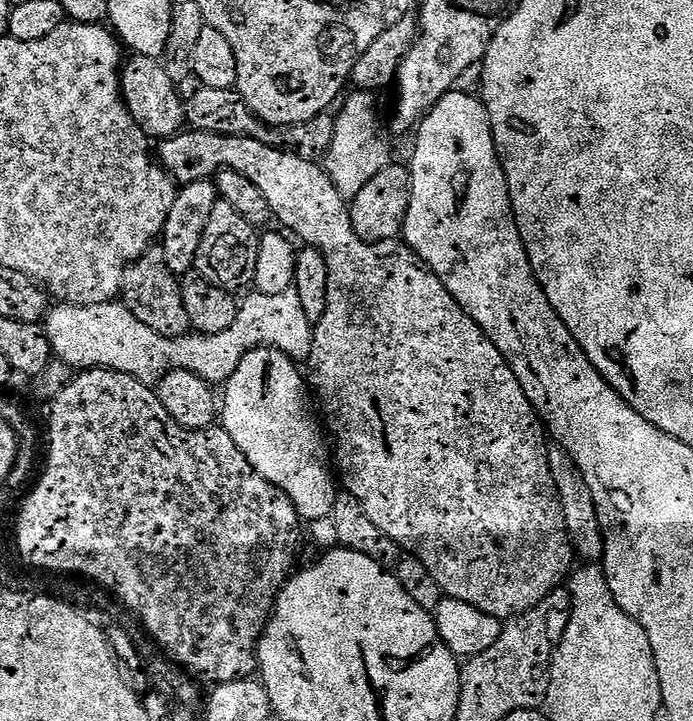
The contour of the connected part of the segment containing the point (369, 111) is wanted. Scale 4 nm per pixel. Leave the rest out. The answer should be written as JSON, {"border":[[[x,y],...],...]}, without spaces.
{"border":[[[359,90],[351,94],[353,96],[348,101],[343,101],[344,109],[341,110],[340,116],[338,115],[336,133],[328,151],[322,157],[322,165],[324,164],[325,168],[323,171],[332,181],[332,187],[337,188],[348,202],[351,202],[382,169],[389,167],[391,160],[388,159],[392,156],[387,142],[380,137],[379,126],[376,125],[376,112],[372,109],[373,97]]]}

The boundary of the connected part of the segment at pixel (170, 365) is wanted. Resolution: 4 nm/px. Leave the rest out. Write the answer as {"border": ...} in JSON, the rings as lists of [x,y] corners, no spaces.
{"border":[[[295,290],[269,296],[252,294],[245,304],[243,301],[239,305],[236,321],[234,326],[230,326],[230,330],[226,330],[221,336],[204,336],[203,338],[196,334],[186,336],[158,334],[158,330],[150,330],[150,326],[146,326],[146,322],[138,322],[138,318],[134,318],[134,314],[130,314],[130,310],[123,302],[65,303],[63,306],[56,307],[49,311],[42,327],[52,347],[52,355],[57,361],[60,359],[62,363],[76,368],[75,370],[113,368],[116,372],[130,374],[149,386],[163,380],[168,373],[179,371],[193,372],[213,386],[223,385],[234,374],[234,370],[240,365],[242,358],[256,348],[277,348],[297,362],[307,361],[312,352],[314,324],[309,320],[306,310],[302,310],[302,302]]]}

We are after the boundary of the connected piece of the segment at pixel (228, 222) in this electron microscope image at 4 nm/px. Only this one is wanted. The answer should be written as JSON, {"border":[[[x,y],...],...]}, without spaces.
{"border":[[[218,202],[214,206],[210,222],[206,222],[206,234],[198,246],[195,271],[214,286],[233,294],[239,293],[239,288],[244,288],[247,284],[249,287],[255,281],[259,249],[260,236],[257,229],[246,222],[246,218],[242,218],[234,206]]]}

